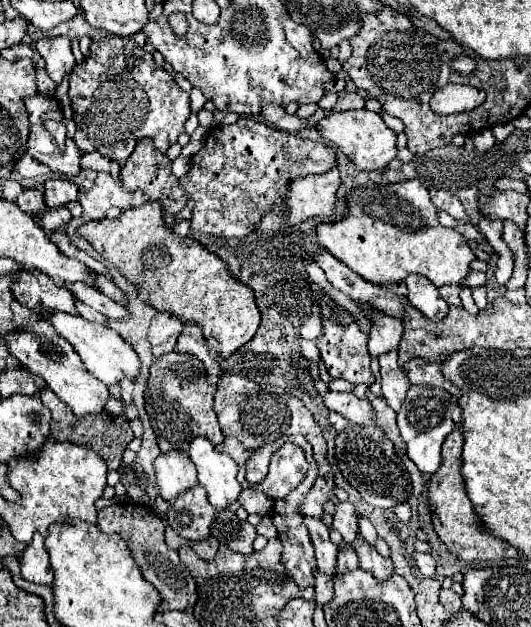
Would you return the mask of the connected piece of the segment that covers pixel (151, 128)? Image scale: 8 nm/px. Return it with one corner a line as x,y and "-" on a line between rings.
106,36
102,40
94,40
90,46
90,56
76,64
70,74
70,102
74,110
76,136
74,144
82,152
100,152
104,158
124,164
132,154
134,146
142,138
150,138
154,148
162,154
176,142
176,138
184,132
184,122
190,116
190,98
180,86
174,82
172,74
154,64
152,54
142,56
142,48
132,38

